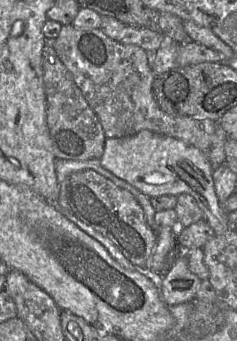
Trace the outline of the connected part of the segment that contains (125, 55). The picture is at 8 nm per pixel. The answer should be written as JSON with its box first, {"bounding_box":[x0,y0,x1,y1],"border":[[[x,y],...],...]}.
{"bounding_box":[53,25,216,157],"border":[[[62,25],[53,48],[96,113],[106,138],[126,137],[150,130],[180,139],[208,157],[216,123],[210,119],[172,116],[160,109],[152,92],[155,75],[144,49],[113,40],[100,28],[81,30],[72,25]]]}

